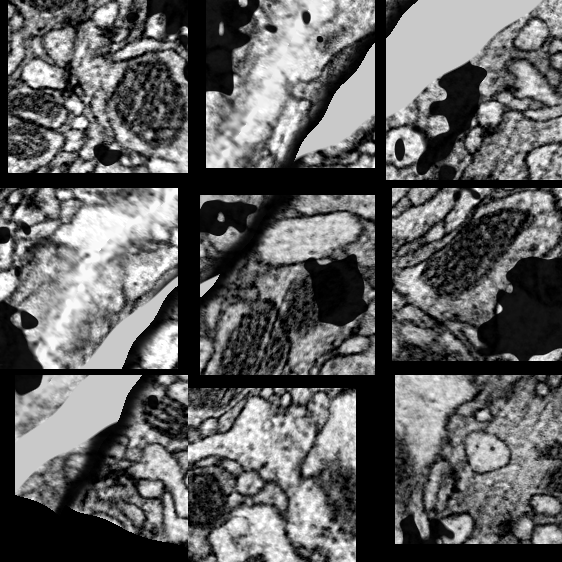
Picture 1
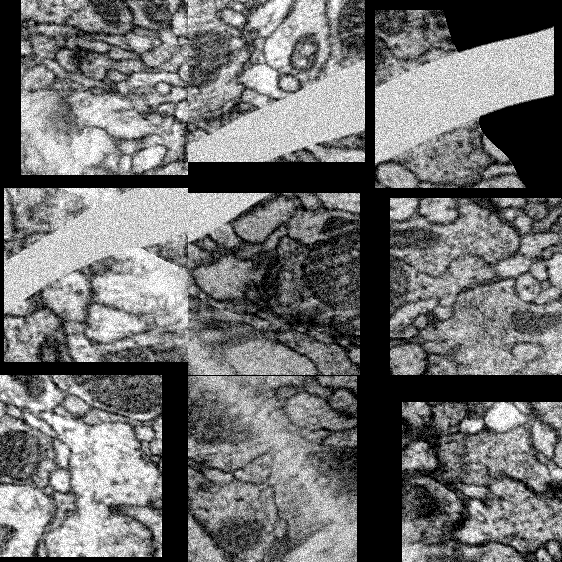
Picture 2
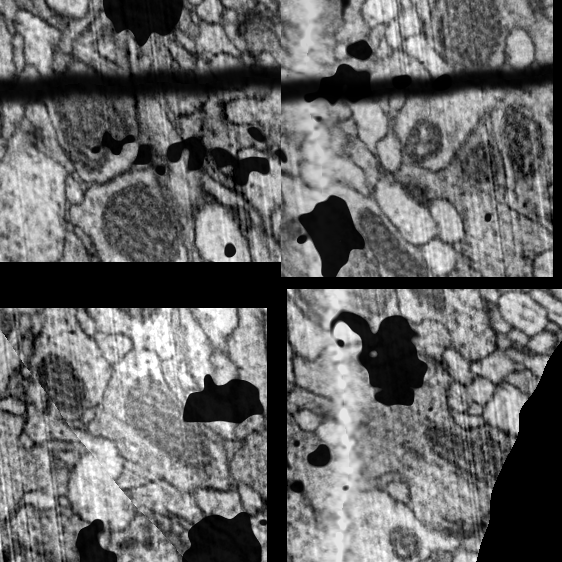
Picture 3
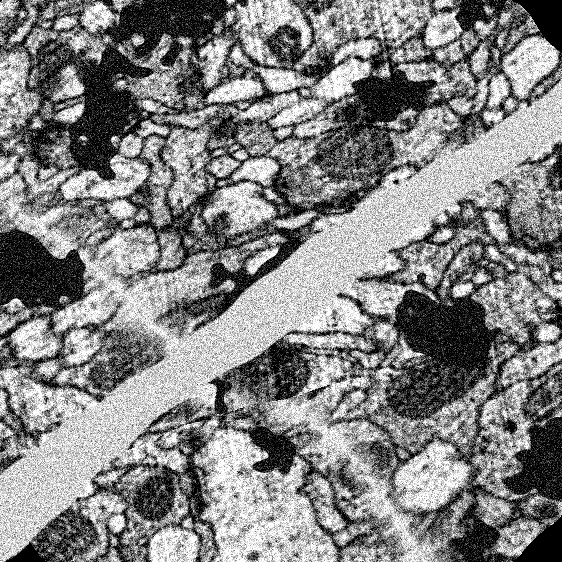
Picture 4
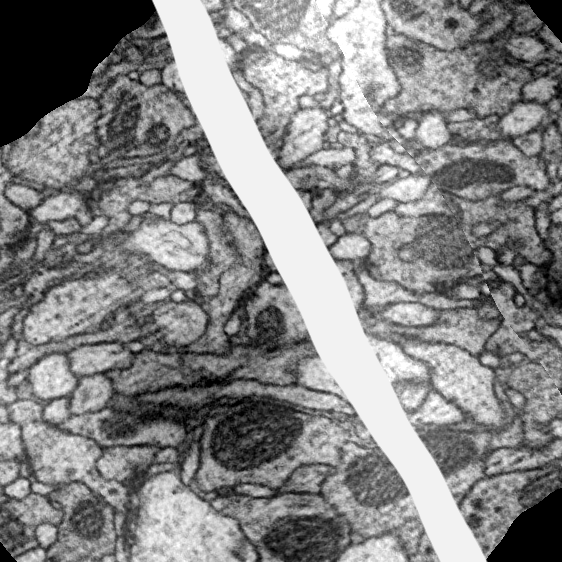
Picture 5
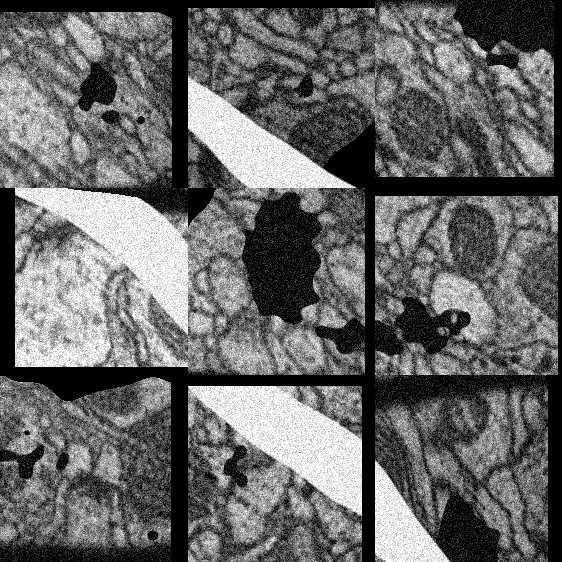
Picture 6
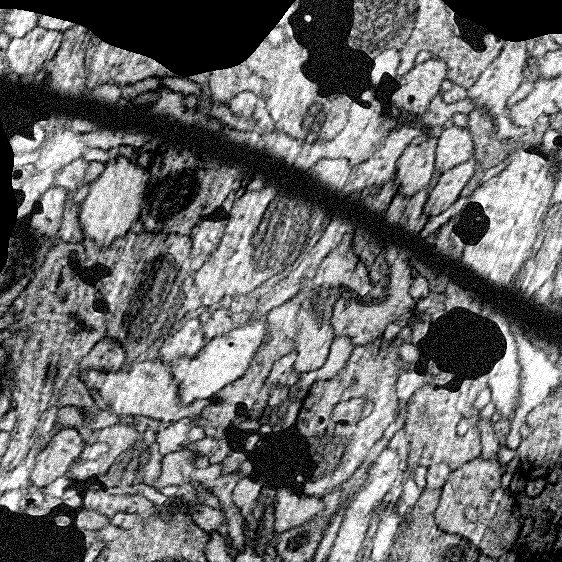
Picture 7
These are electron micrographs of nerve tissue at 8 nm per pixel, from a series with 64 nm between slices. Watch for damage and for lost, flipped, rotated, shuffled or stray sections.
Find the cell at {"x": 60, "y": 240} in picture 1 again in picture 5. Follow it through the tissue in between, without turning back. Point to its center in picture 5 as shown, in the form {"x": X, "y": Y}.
{"x": 175, "y": 248}

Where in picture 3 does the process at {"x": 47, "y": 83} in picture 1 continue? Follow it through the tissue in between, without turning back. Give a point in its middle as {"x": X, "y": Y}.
{"x": 379, "y": 6}

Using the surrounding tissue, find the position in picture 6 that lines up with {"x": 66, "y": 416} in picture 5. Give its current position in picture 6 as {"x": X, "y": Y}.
{"x": 282, "y": 341}

